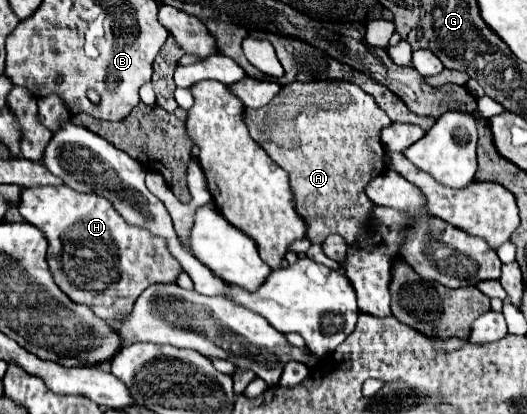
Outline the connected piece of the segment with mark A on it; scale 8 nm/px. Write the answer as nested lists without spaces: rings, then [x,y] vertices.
[[[308,81],[290,83],[280,89],[280,93],[260,109],[246,109],[246,125],[250,135],[264,147],[274,163],[278,163],[290,175],[290,185],[294,187],[298,213],[308,223],[308,239],[312,243],[324,243],[332,233],[338,233],[346,243],[356,243],[372,235],[370,215],[374,209],[372,199],[366,195],[366,185],[388,171],[386,149],[380,143],[380,131],[390,127],[390,117],[378,107],[374,97],[366,95],[358,85],[348,81]]]

